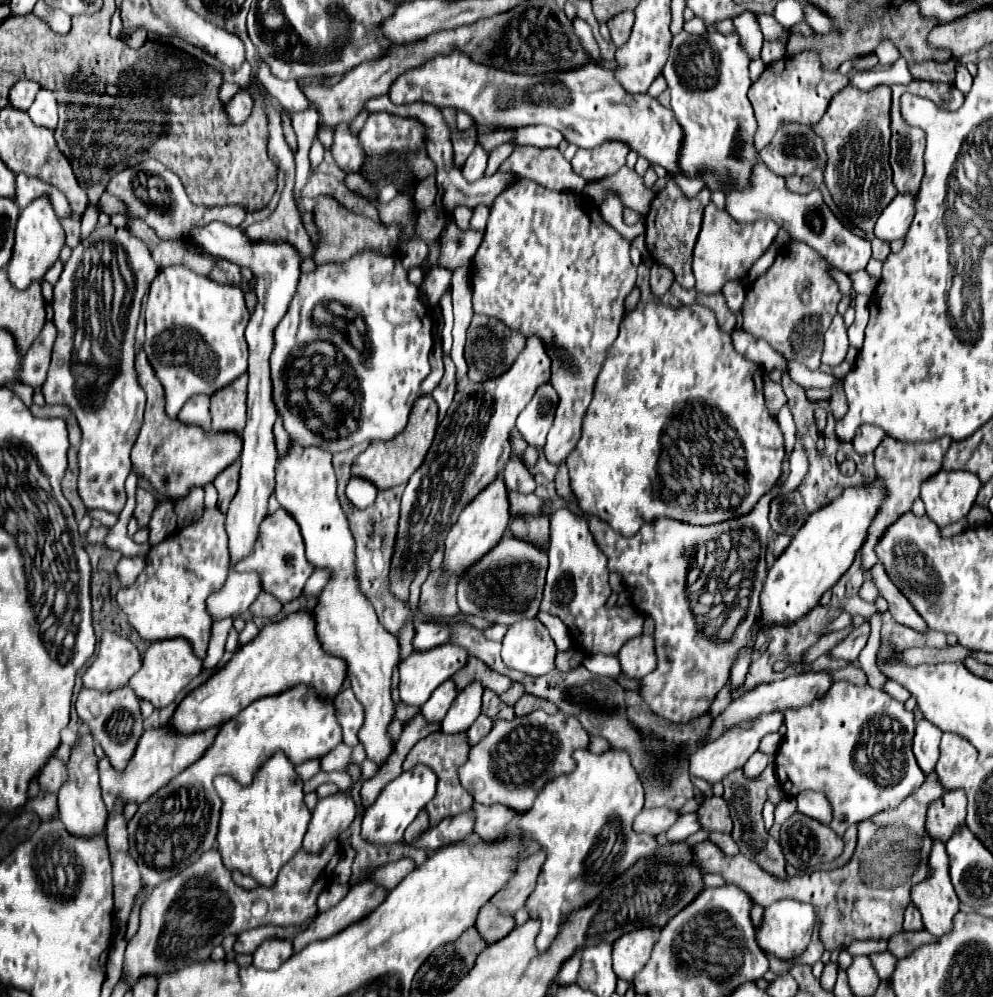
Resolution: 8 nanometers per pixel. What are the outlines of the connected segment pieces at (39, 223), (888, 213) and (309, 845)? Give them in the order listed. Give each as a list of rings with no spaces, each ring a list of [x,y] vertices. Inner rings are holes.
[[[46,195],[34,199],[26,209],[22,209],[18,225],[16,225],[16,245],[14,245],[10,265],[8,265],[12,285],[16,289],[26,289],[30,281],[42,279],[46,271],[56,263],[60,249],[64,247],[64,237],[66,235],[60,225],[60,217],[56,215],[52,201]]]
[[[896,195],[894,201],[882,211],[876,221],[874,235],[886,243],[894,239],[904,239],[912,217],[914,217],[914,199],[916,195]]]
[[[344,793],[320,799],[308,823],[302,851],[308,855],[320,853],[326,847],[326,843],[336,839],[344,829],[348,829],[350,821],[354,819],[354,813],[356,805]]]

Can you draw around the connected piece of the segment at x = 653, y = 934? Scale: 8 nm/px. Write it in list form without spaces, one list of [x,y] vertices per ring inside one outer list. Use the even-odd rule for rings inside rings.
[[[640,927],[636,931],[630,931],[622,935],[614,943],[614,971],[620,979],[632,981],[642,967],[648,963],[652,947],[656,945],[660,937],[662,927]]]

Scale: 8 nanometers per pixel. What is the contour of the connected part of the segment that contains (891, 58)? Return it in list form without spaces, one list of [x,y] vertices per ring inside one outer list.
[[[890,41],[880,43],[880,45],[878,45],[878,49],[876,49],[874,53],[876,54],[876,57],[880,59],[880,63],[882,63],[882,65],[892,65],[892,63],[900,57],[898,49],[896,49]]]

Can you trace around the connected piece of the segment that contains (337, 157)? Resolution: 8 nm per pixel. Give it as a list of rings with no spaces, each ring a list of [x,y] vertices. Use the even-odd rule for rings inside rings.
[[[340,123],[336,127],[330,153],[336,165],[342,167],[346,173],[358,173],[358,167],[362,167],[362,149],[358,147],[356,135],[350,133],[348,123]]]

